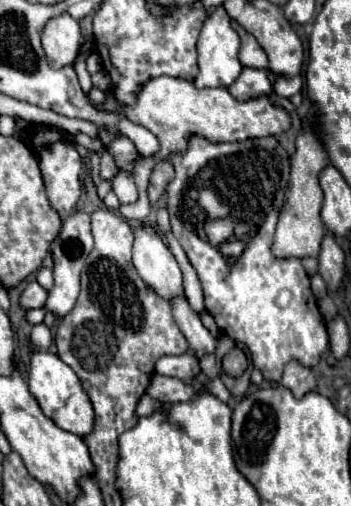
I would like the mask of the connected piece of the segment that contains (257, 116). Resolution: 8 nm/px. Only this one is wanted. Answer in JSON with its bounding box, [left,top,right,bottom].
[121,77,291,157]

